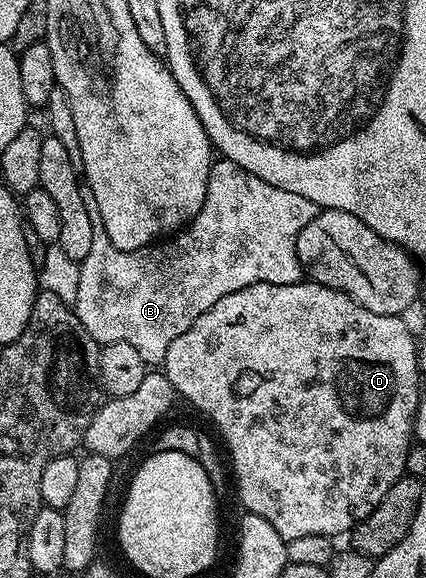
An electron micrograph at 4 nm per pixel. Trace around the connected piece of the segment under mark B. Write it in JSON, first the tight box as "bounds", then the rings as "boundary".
{"bounds":[73,158,321,366],"boundary":[[[219,158],[211,165],[205,202],[187,227],[172,235],[166,243],[156,242],[126,252],[117,250],[113,242],[109,242],[97,198],[93,198],[93,190],[89,190],[85,182],[81,183],[81,199],[93,222],[93,246],[89,249],[89,258],[82,260],[79,266],[81,282],[73,305],[77,318],[100,345],[129,342],[148,366],[162,365],[173,338],[181,338],[181,334],[185,334],[185,330],[189,330],[189,326],[193,326],[193,322],[197,322],[213,302],[221,302],[225,294],[233,294],[233,290],[254,284],[300,283],[305,273],[297,258],[297,238],[304,226],[321,211],[318,204],[309,202],[309,198],[269,186],[269,182],[261,182],[257,174],[249,174],[249,170],[233,161]]]}

